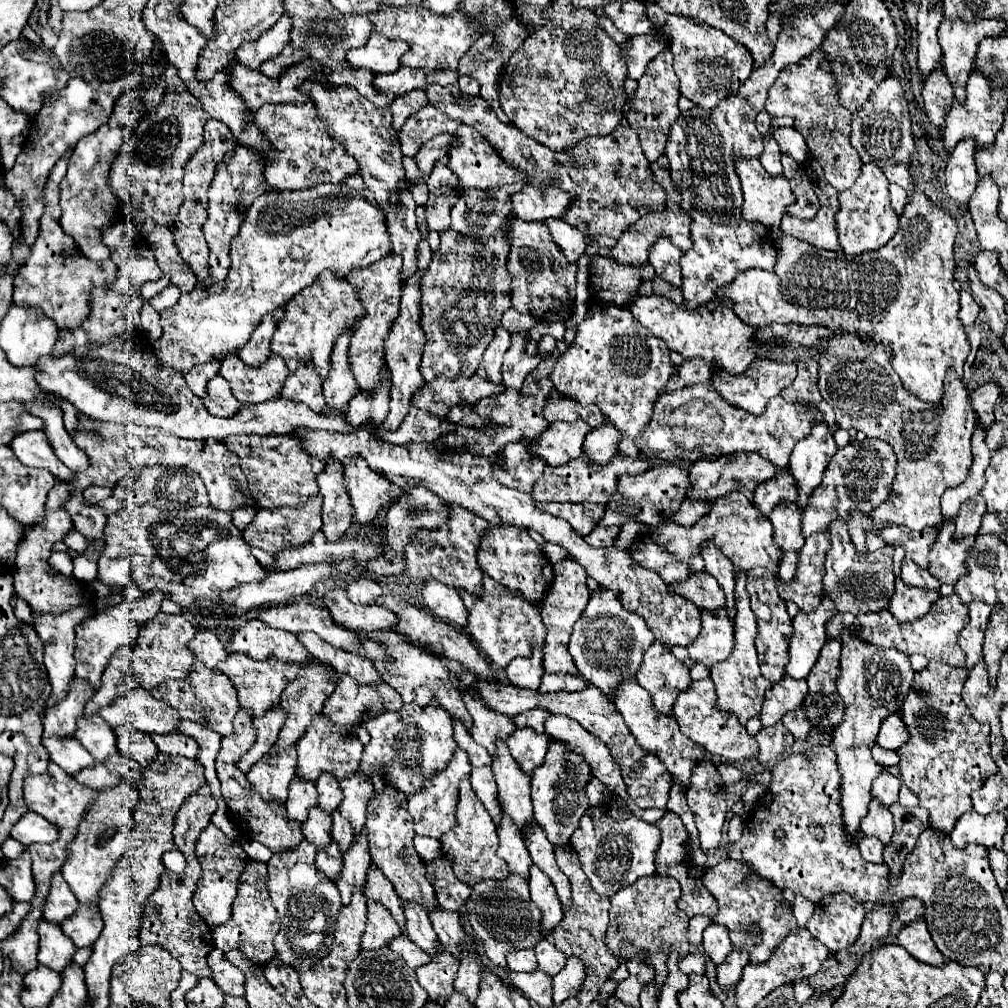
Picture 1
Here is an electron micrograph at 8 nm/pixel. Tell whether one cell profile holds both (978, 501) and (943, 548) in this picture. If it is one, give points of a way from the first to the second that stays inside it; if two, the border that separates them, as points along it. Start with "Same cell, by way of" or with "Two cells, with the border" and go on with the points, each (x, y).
Two cells, with the border (954, 519), (955, 540), (962, 540), (962, 537), (975, 536)

